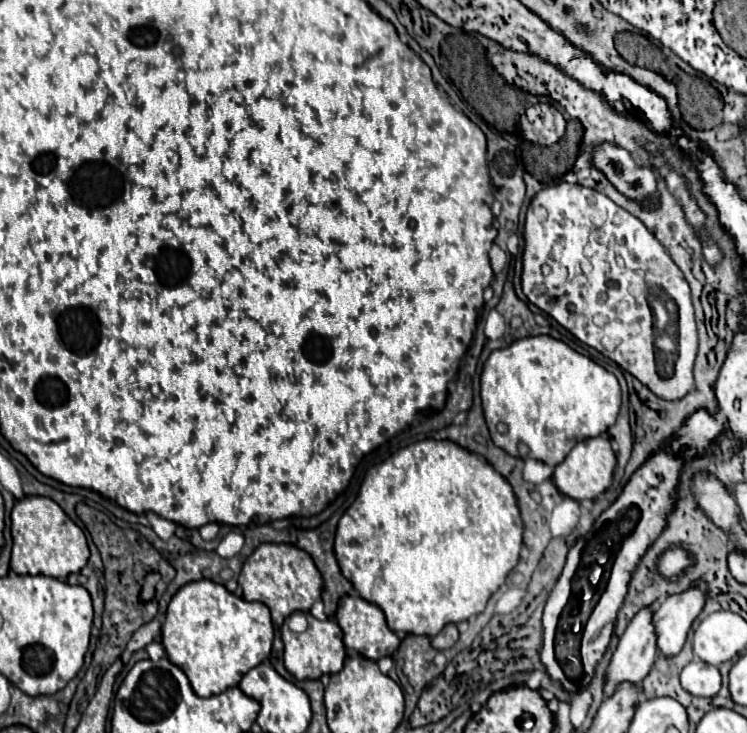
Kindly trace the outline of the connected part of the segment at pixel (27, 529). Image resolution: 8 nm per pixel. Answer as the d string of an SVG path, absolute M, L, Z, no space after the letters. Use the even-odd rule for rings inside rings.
M24 497L16 501L12 509L12 561L10 567L18 575L48 575L48 577L68 577L70 573L78 573L88 557L88 543L84 531L60 509L60 505L48 497Z

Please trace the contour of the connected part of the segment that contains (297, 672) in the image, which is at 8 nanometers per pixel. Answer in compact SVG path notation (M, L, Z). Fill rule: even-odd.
M306 613L308 629L304 633L294 633L288 629L288 625L282 625L282 643L284 643L284 667L296 677L296 679L320 679L322 675L340 673L344 667L346 647L342 643L342 629L334 621L318 621L310 613Z

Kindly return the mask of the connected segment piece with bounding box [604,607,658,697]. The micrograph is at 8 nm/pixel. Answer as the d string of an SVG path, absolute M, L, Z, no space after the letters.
M644 607L632 619L632 623L628 625L628 629L620 637L620 643L618 643L618 647L616 647L612 659L610 659L610 665L608 665L608 669L604 673L604 695L612 697L614 691L618 689L618 685L622 685L626 681L632 683L634 687L638 687L644 681L644 677L650 673L650 667L656 661L656 655L658 655L658 651L656 651L654 627L652 627L652 613L650 613L648 607Z

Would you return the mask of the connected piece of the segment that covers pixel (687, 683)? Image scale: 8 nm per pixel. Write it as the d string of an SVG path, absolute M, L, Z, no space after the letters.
M692 661L682 669L680 683L696 697L714 697L720 691L720 671L704 661Z

